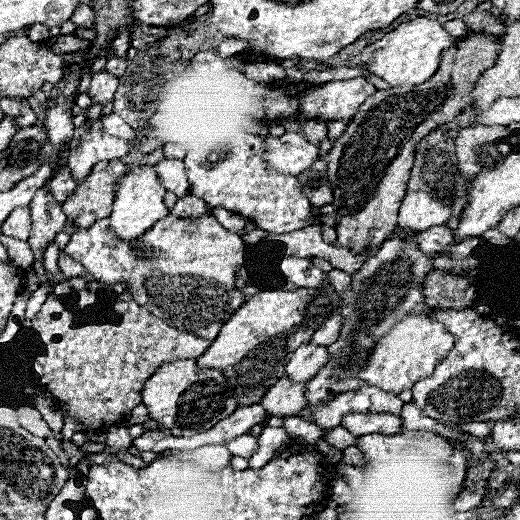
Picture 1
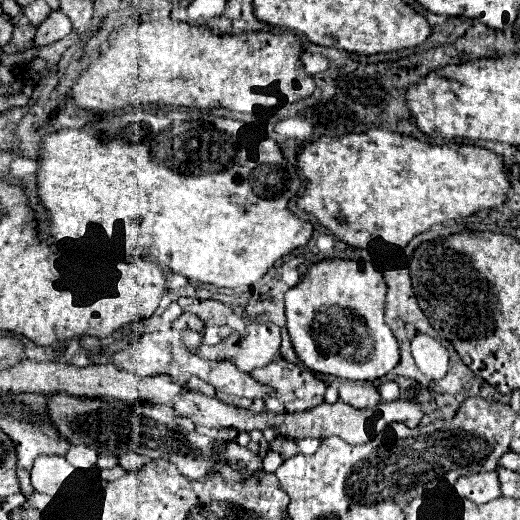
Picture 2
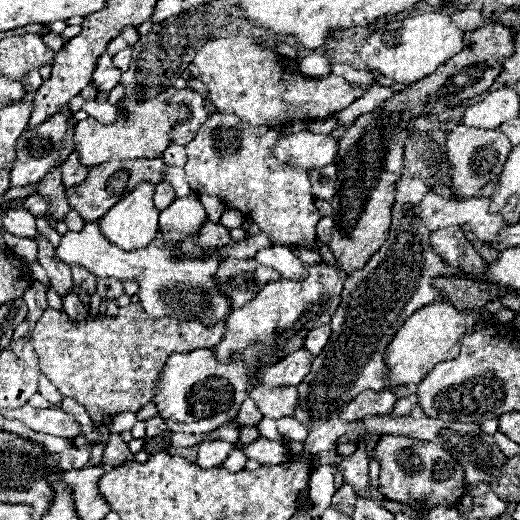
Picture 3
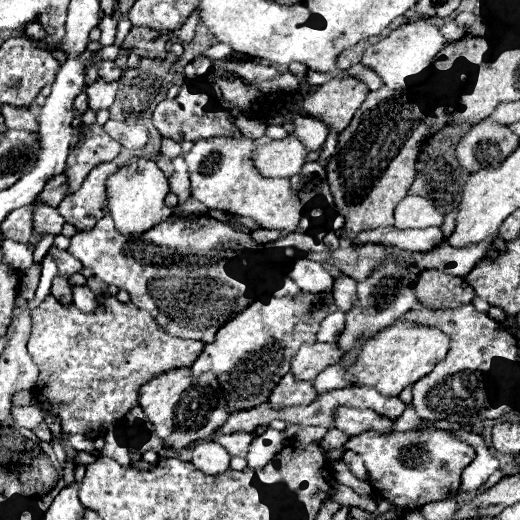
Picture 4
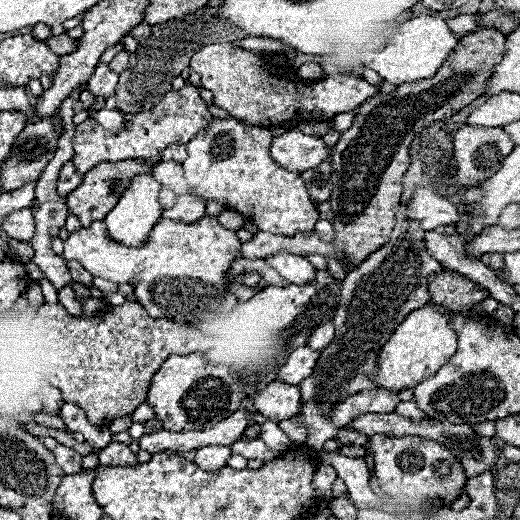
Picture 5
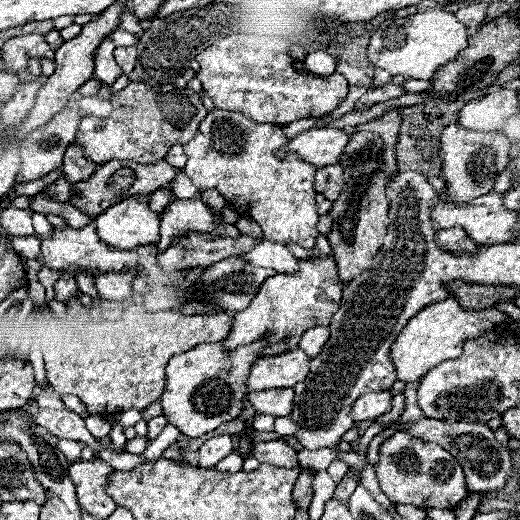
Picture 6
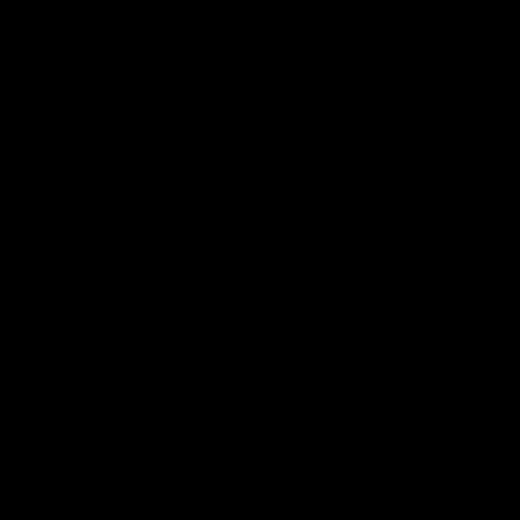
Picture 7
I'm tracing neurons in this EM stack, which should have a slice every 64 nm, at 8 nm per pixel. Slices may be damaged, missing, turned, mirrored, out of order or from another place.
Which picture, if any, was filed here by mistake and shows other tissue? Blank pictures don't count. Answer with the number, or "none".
2

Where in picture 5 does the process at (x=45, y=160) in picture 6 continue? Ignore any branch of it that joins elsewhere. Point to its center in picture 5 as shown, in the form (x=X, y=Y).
(x=35, y=147)

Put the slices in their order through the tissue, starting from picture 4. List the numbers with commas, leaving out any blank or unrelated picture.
4, 1, 5, 3, 6

